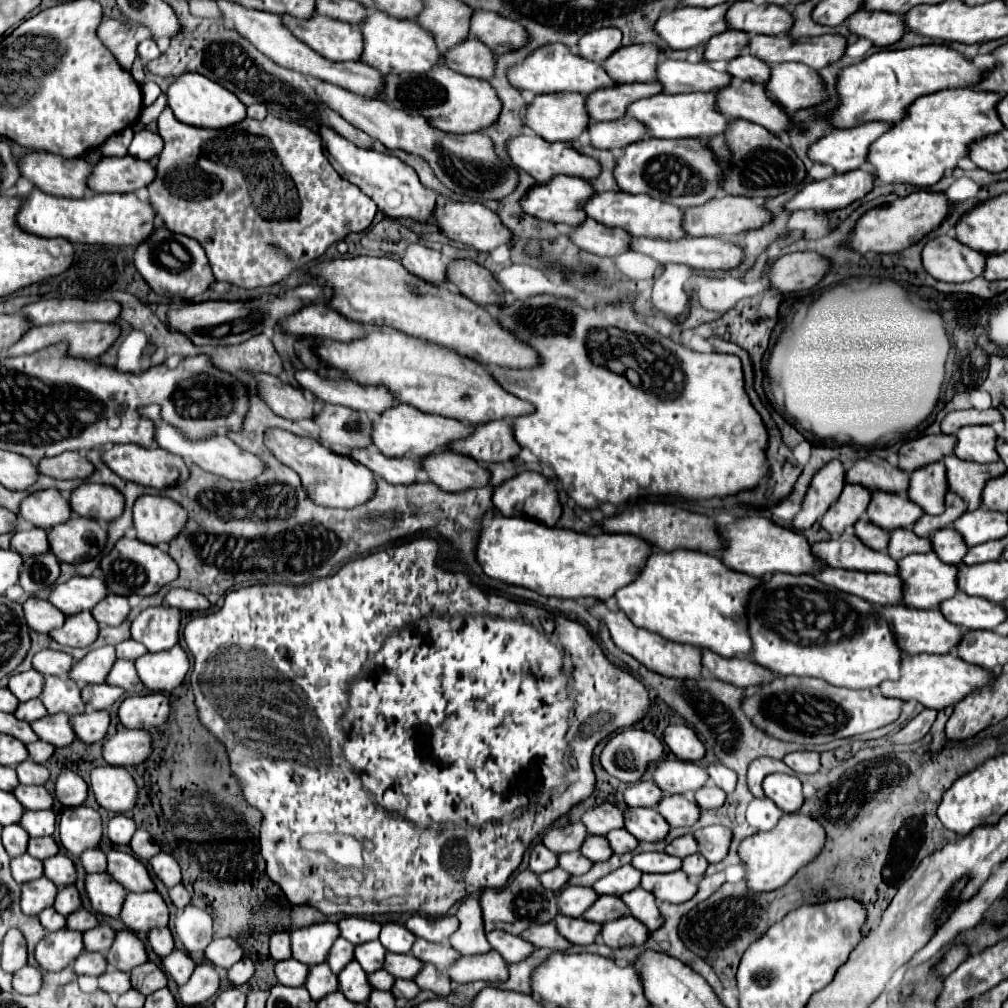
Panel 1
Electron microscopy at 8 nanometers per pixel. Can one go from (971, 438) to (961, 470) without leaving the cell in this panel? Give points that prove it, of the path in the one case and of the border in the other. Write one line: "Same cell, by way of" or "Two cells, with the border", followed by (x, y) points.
Two cells, with the border (953, 454), (956, 457), (963, 459), (964, 461), (973, 461), (976, 463), (983, 464), (993, 463), (1000, 460)

